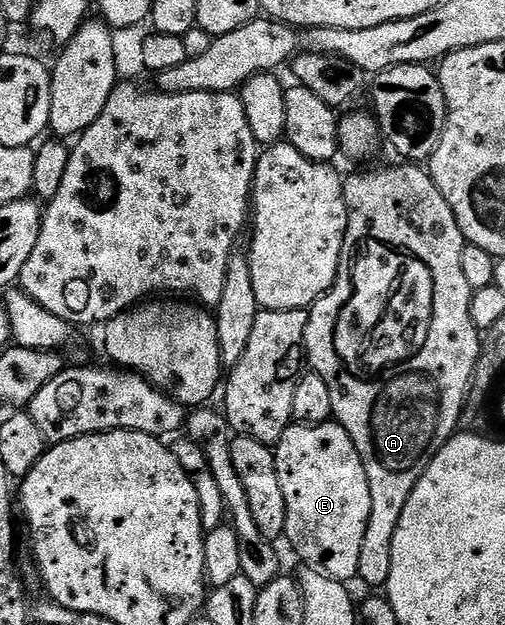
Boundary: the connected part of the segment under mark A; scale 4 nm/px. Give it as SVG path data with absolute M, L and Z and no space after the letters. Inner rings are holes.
M397 162L394 168L377 168L374 172L357 172L350 180L348 177L344 181L344 186L349 225L341 251L342 259L339 262L339 270L333 287L308 309L309 325L305 331L305 355L308 367L317 372L319 378L323 378L323 382L327 382L327 390L331 390L333 420L341 424L343 430L347 430L367 470L367 486L371 486L371 518L367 518L367 534L363 534L363 546L359 550L357 580L360 583L370 584L373 590L381 590L384 589L391 574L391 542L395 538L395 529L399 527L399 518L403 518L403 506L407 506L407 498L411 498L411 490L415 490L419 478L425 473L427 466L435 458L435 454L439 454L442 446L458 431L461 412L465 409L465 398L469 395L469 385L473 382L473 372L477 368L477 359L481 353L483 336L471 322L471 298L475 289L467 286L467 277L463 275L463 250L467 246L467 241L465 235L459 230L459 222L455 222L455 214L451 206L447 206L447 198L439 194L439 186L435 186L428 171L413 162ZM384 242L394 244L397 248L406 248L410 253L395 252ZM404 360L409 361L394 376L389 376L386 380L365 380L368 376L379 375L384 368L389 368L392 364L403 363Z

